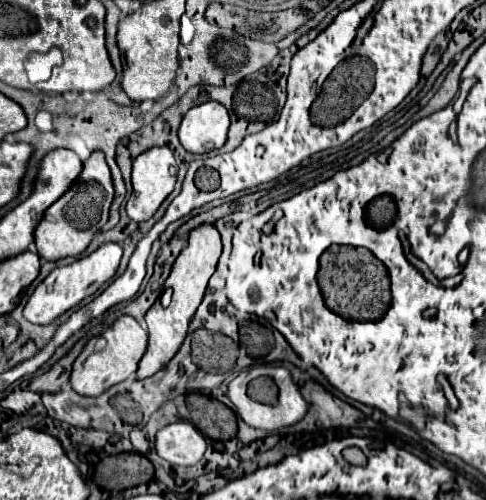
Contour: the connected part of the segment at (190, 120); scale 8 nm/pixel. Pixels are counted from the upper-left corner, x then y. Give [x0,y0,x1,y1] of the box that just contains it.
[178,101,230,153]

